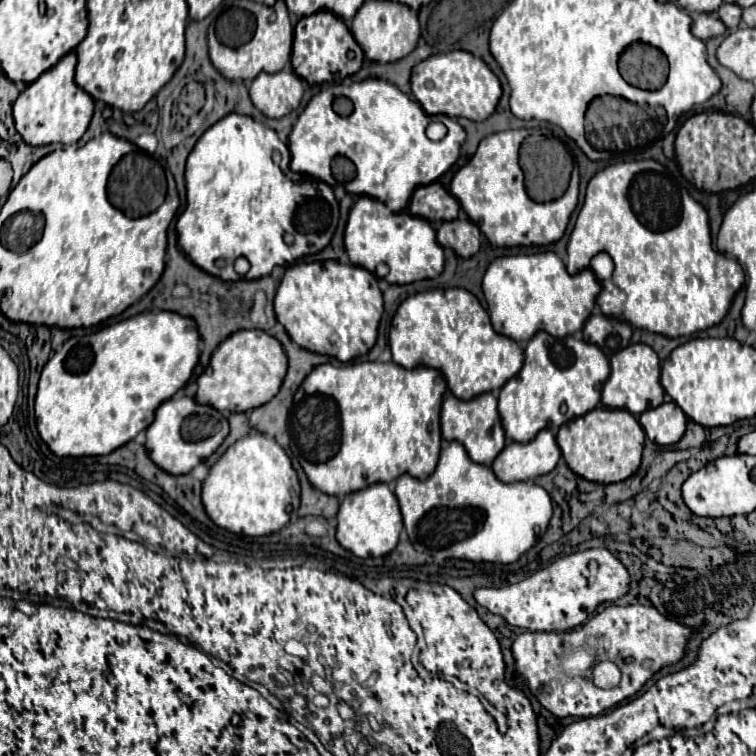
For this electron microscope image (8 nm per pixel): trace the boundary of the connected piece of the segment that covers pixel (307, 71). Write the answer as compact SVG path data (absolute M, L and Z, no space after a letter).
M317 11L297 21L293 39L293 69L309 85L341 81L357 73L361 65L363 49L355 43L353 35L337 15L331 15L331 11Z

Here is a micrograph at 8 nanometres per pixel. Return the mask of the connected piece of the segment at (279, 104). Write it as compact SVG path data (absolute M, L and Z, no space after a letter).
M289 69L279 73L259 73L249 87L249 97L263 115L281 119L299 107L303 83Z

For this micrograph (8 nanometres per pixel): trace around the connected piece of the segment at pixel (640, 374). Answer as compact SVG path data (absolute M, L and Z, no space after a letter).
M633 343L611 357L611 375L603 387L603 405L611 409L625 409L633 415L641 415L647 409L655 409L663 403L663 387L659 383L659 357L645 343Z

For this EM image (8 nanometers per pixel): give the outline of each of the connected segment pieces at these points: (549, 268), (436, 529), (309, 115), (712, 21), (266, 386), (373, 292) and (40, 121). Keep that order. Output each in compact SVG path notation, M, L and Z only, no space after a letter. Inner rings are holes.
M547 251L537 255L513 255L495 259L483 277L483 293L495 331L513 339L531 339L537 331L547 331L555 337L567 337L581 331L585 319L591 315L595 297L601 291L599 279L591 269L569 275L563 261Z
M451 441L443 451L437 469L425 481L419 481L411 475L401 475L397 479L395 495L399 499L403 525L409 535L409 541L419 553L443 559L465 559L465 561L485 561L485 563L515 563L521 555L525 555L533 545L537 545L539 535L543 535L549 527L553 515L553 503L549 493L535 485L533 481L515 481L503 483L495 477L491 467L471 463L465 447L461 443Z
M367 79L361 83L349 83L347 87L325 89L307 103L289 135L291 169L321 179L327 185L335 185L331 163L337 155L343 155L353 161L357 169L355 179L347 183L347 193L369 195L385 203L391 211L403 211L417 187L433 183L457 161L463 139L465 131L455 119L447 115L431 117L417 101L409 99L409 95L401 93L393 83ZM337 95L351 101L353 107L347 115L335 113L333 101ZM437 119L449 129L443 141L431 141L425 135L427 125Z
M699 13L699 15L695 15L695 19L693 19L691 33L693 33L697 39L707 41L707 39L711 39L711 37L723 35L723 33L725 33L725 27L723 27L723 23L719 23L719 19L715 19L711 13Z
M241 329L229 335L211 355L207 369L197 379L195 399L217 411L251 411L271 401L287 373L287 355L281 343L261 329Z
M337 261L295 263L287 267L275 293L275 317L289 333L291 341L295 341L299 347L307 351L335 357L341 363L349 363L355 357L365 355L375 345L381 315L383 315L383 297L377 285L377 277L357 265L341 265Z
M67 53L55 67L51 67L51 71L45 71L17 97L13 105L13 119L19 135L27 145L75 143L85 133L93 115L93 99L73 81L75 63L75 53Z

